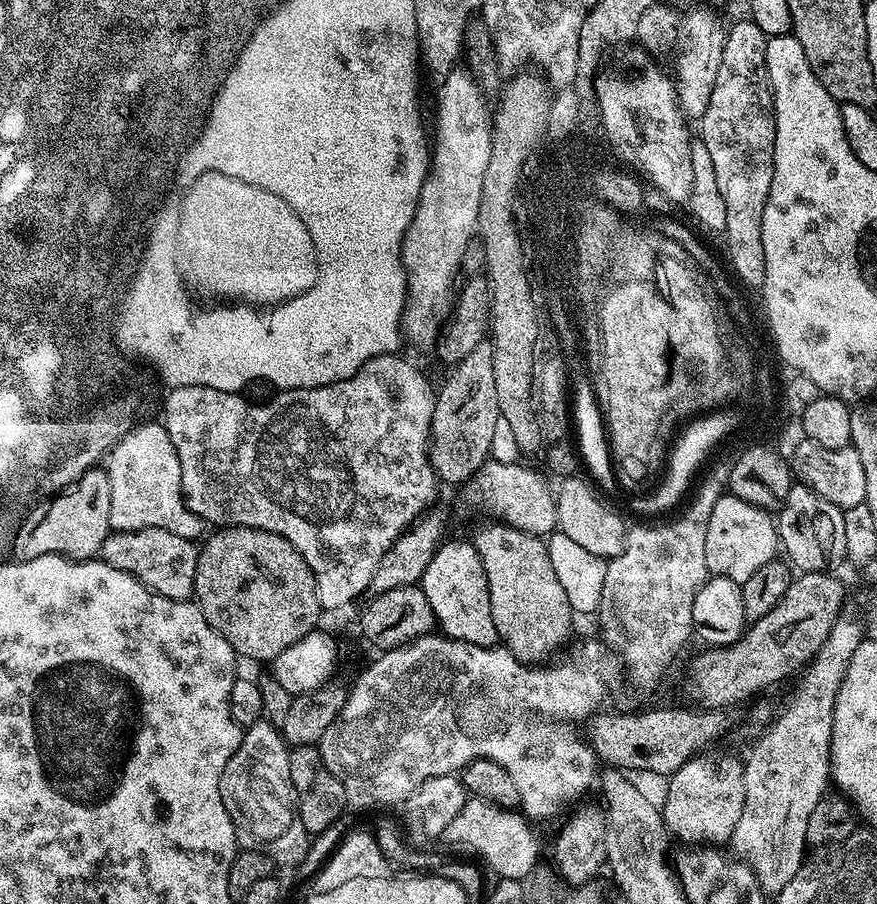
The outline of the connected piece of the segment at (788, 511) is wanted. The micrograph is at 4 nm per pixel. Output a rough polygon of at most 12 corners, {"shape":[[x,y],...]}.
{"shape":[[793,483],[777,535],[789,563],[822,572],[845,561],[844,513]]}

